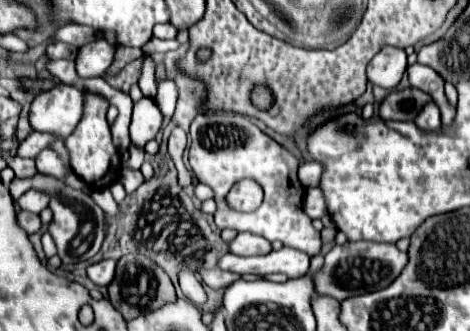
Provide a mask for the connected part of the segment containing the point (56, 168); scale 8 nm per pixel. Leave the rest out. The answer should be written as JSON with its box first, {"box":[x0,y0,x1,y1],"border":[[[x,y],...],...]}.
{"box":[35,145,71,179],"border":[[[49,145],[35,157],[35,163],[37,163],[37,171],[55,175],[59,179],[65,179],[65,175],[71,173],[71,169],[65,167],[65,161],[61,159],[61,155],[57,151],[53,151]]]}

